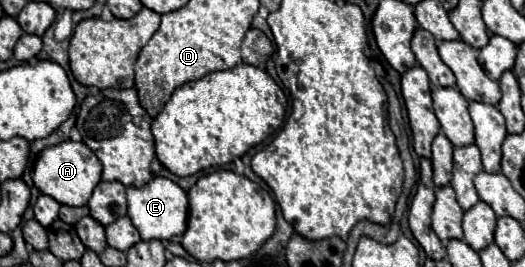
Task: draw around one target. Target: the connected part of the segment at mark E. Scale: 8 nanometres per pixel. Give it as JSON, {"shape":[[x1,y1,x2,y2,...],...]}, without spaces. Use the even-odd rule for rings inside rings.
{"shape":[[152,178,142,188,128,188,128,218,140,232,142,240,172,240,182,236,188,220,188,198,186,192,168,178]]}

